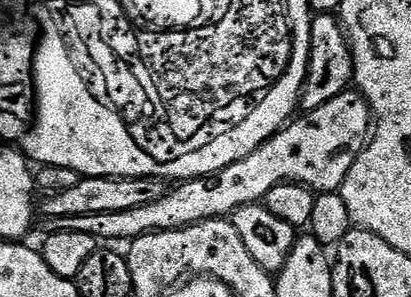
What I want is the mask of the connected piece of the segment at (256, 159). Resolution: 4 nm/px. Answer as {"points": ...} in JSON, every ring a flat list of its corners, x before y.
{"points":[[356,89,345,90,331,101,325,102,319,108,302,113,292,121,281,127,277,134,263,143,251,156,231,164,231,168,223,168,218,174,208,174,205,178,190,178,182,181,170,189,162,198,155,200,155,204,143,204,143,208,131,208,127,212,103,212,91,216,60,219,59,226,62,230,87,232,98,240,114,238,115,241,124,243,143,236,154,234,160,230,178,230,187,228,191,224,199,224,208,218,229,218,239,208,255,206,264,203,267,192,284,182,298,182,301,186,308,186,314,192,331,194,340,191,345,177,350,172,356,158,364,152,371,138,371,111,368,102,361,97]]}

